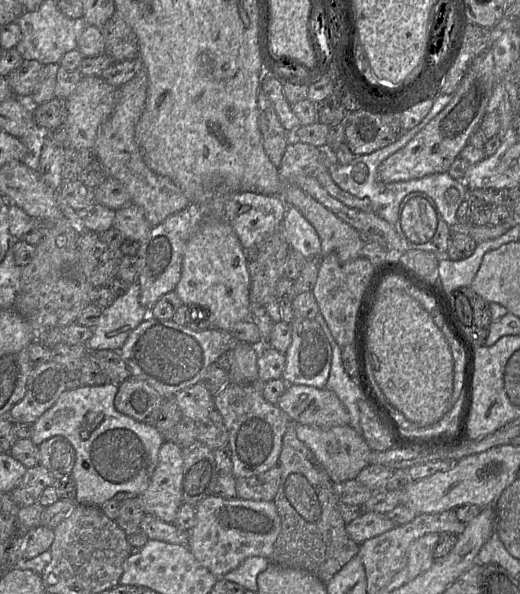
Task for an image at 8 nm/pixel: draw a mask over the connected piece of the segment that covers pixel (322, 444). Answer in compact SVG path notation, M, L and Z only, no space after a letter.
M296 424L297 437L312 451L317 461L326 470L334 483L354 480L368 464L371 448L364 437L350 425L319 428Z

